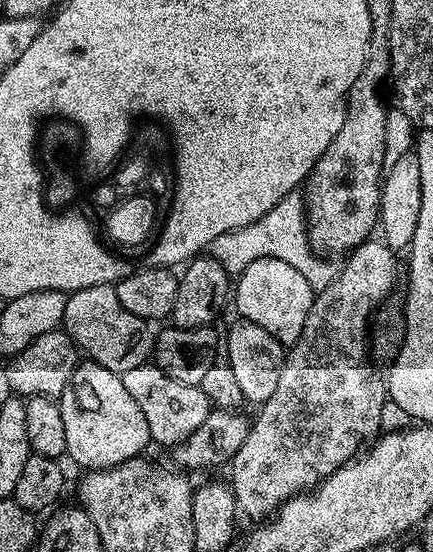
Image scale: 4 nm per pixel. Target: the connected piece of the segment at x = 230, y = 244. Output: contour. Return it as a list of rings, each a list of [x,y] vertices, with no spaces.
[[[301,190],[288,193],[288,197],[281,199],[275,207],[268,209],[264,217],[244,225],[240,229],[232,229],[228,233],[220,233],[216,241],[212,241],[208,248],[210,258],[220,261],[231,277],[241,275],[252,261],[260,261],[260,257],[276,257],[280,261],[288,261],[292,269],[304,273],[304,281],[312,285],[315,293],[328,289],[334,278],[338,276],[339,268],[333,267],[329,258],[323,257],[315,251],[310,233],[306,225],[306,201]]]

